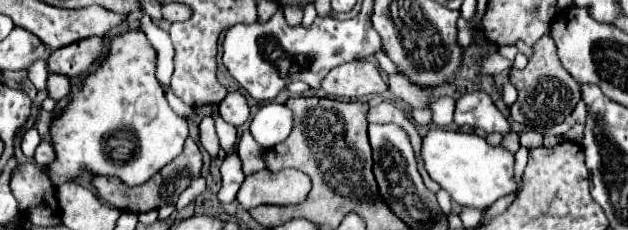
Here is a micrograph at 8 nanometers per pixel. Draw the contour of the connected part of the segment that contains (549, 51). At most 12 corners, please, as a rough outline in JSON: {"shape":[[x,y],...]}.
{"shape":[[543,36],[525,70],[511,118],[539,128],[563,122],[581,100],[579,82]]}

